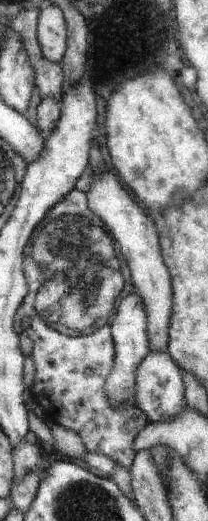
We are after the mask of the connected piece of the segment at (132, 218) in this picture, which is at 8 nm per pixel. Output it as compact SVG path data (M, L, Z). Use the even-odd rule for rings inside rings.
M107 169L100 173L93 173L92 170L88 182L89 188L84 192L87 208L103 222L104 227L109 230L108 233L116 242L121 260L125 261L130 270L134 290L145 308L149 351L164 352L168 341L167 329L172 305L172 290L166 266L161 258L158 234L154 224L147 217L146 212L133 201L132 195L121 188Z

